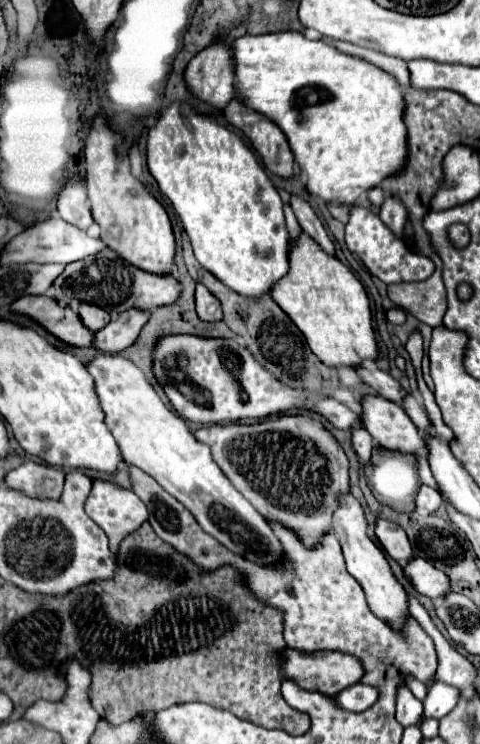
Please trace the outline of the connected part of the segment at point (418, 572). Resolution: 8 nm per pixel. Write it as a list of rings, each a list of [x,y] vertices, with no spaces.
[[[412,558],[404,566],[404,576],[412,582],[418,594],[428,598],[440,598],[450,590],[450,586],[446,584],[446,574],[438,572],[436,568],[432,568],[430,562],[422,558]]]

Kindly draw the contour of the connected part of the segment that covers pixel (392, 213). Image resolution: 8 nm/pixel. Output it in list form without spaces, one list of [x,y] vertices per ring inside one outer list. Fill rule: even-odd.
[[[386,196],[382,208],[380,208],[380,218],[386,220],[386,226],[394,230],[396,236],[402,238],[402,224],[406,222],[406,208],[398,196]]]

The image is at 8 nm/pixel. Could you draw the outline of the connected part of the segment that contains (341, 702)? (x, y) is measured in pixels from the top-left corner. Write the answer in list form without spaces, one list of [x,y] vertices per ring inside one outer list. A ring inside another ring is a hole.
[[[354,684],[346,690],[342,690],[338,696],[334,696],[334,702],[338,708],[348,712],[364,712],[378,700],[378,690],[366,684]]]

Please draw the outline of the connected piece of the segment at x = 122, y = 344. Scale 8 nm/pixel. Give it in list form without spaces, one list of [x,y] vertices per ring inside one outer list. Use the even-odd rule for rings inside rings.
[[[124,312],[116,316],[102,332],[94,334],[94,348],[106,354],[118,354],[134,344],[142,324],[148,320],[148,312]]]

